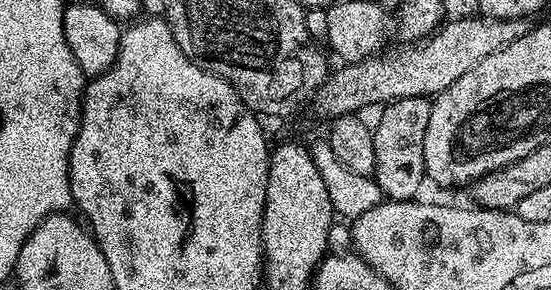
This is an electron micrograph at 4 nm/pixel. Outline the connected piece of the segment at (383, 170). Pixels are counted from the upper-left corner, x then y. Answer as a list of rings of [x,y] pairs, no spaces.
[[[401,97],[389,102],[381,110],[378,122],[373,122],[374,150],[376,151],[376,167],[373,171],[374,182],[380,187],[383,198],[391,201],[413,201],[419,196],[422,181],[427,180],[424,167],[424,131],[428,131],[428,115],[431,102],[425,97]]]

